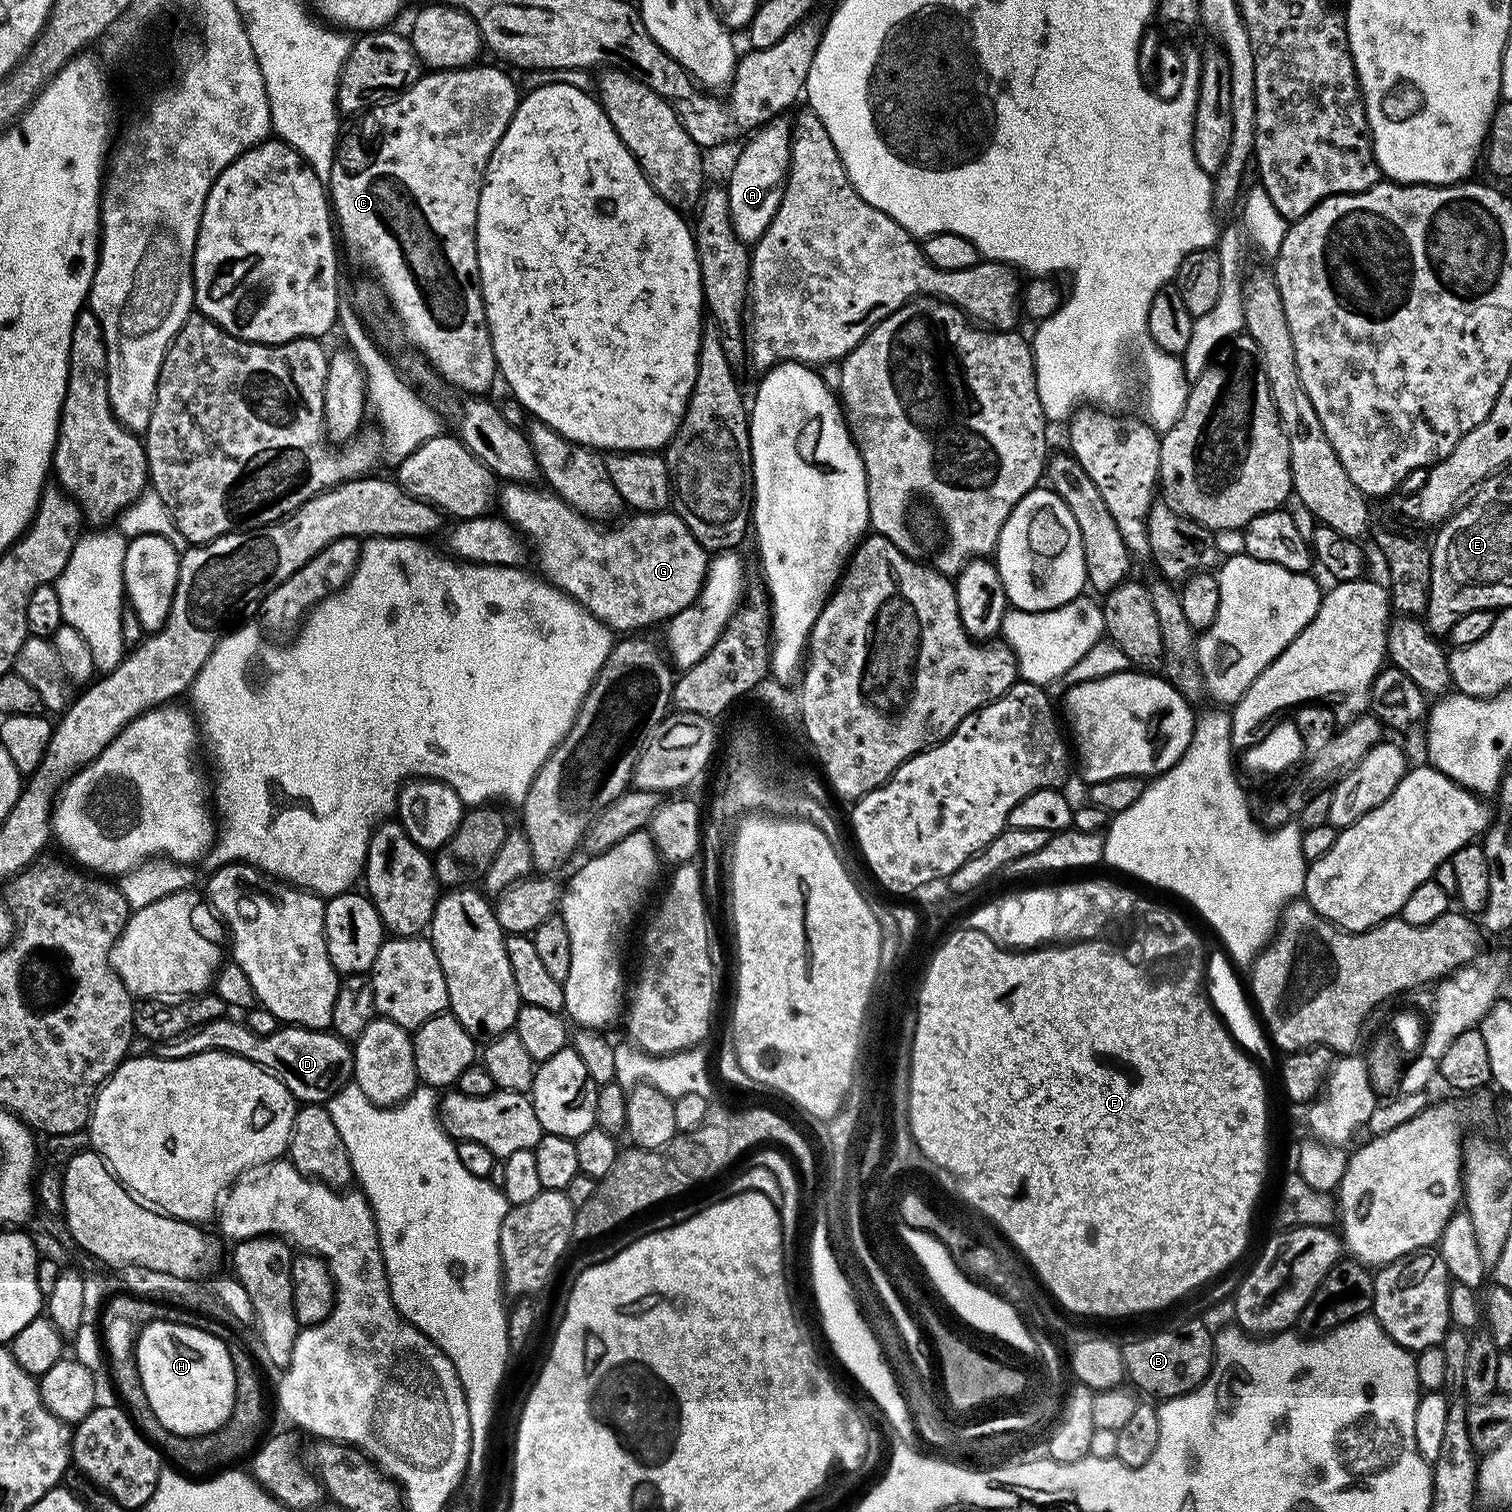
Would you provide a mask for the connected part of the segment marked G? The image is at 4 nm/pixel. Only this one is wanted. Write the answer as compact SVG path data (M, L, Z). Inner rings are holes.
M513 482L505 483L503 487L498 492L499 511L517 532L526 537L531 551L532 548L536 551L543 579L555 584L567 596L573 596L581 606L588 609L589 614L611 628L613 633L636 634L639 628L648 628L659 620L667 622L683 608L690 607L704 589L710 563L709 553L696 541L694 534L690 534L686 522L682 522L675 511L636 512L629 520L621 519L611 526L605 526L576 512L547 487L532 488L536 486Z

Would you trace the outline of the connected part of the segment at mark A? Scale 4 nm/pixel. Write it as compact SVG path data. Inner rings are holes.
M777 117L755 129L744 141L744 149L737 154L736 161L732 164L732 173L728 176L726 187L734 234L738 234L743 244L751 246L758 243L762 234L766 234L782 202L784 181L788 178L790 166L792 125L787 119Z

